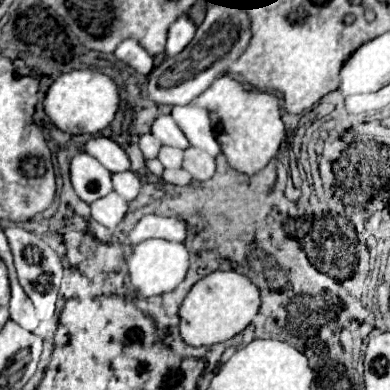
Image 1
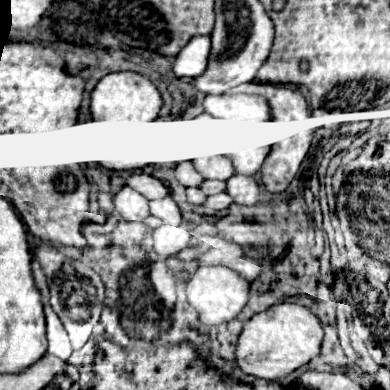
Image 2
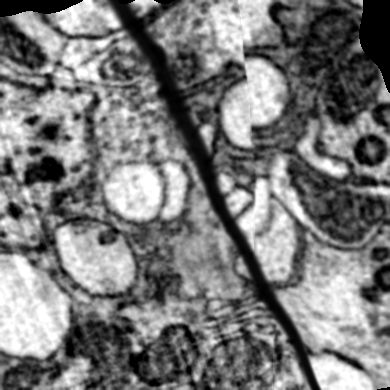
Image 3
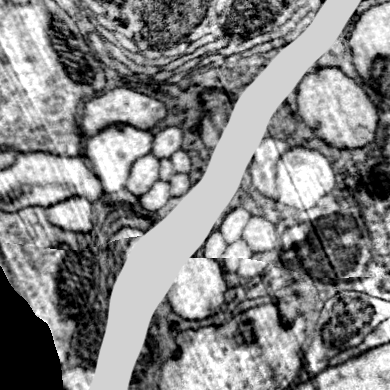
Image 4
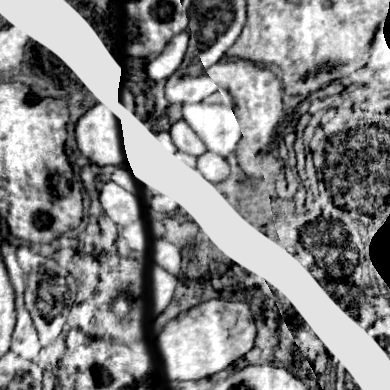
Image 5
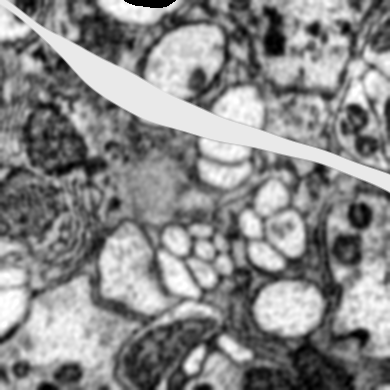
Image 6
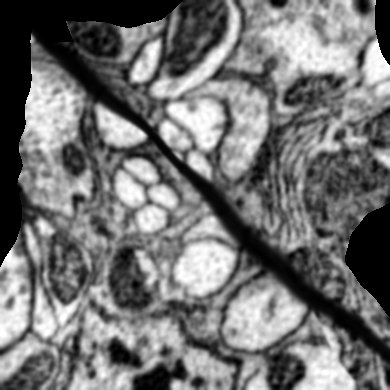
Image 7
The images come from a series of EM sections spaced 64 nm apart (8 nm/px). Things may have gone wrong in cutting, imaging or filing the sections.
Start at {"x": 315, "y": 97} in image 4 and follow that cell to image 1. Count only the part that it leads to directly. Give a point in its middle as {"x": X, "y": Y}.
{"x": 221, "y": 306}

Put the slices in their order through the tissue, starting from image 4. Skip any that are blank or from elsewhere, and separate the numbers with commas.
4, 2, 7, 5, 3, 6, 1

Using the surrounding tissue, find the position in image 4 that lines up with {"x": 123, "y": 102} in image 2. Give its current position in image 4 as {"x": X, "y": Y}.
{"x": 195, "y": 293}

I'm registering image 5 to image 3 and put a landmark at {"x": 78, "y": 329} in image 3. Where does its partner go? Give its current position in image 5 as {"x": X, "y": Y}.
{"x": 281, "y": 361}

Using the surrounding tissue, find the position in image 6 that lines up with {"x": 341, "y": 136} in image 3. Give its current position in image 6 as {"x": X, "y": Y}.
{"x": 222, "y": 372}

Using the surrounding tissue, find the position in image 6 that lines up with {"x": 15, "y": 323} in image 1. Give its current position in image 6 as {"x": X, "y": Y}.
{"x": 388, "y": 77}

